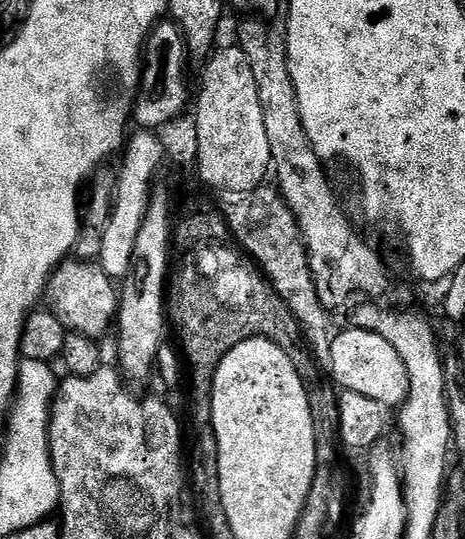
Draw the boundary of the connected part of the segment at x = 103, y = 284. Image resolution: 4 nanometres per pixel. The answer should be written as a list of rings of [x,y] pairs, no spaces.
[[[68,259],[62,261],[51,273],[51,277],[47,281],[45,309],[51,312],[67,331],[80,333],[92,339],[102,338],[102,333],[110,325],[112,328],[113,322],[117,317],[118,308],[119,293],[117,292],[116,282],[103,270],[102,265],[96,263],[94,260]]]

